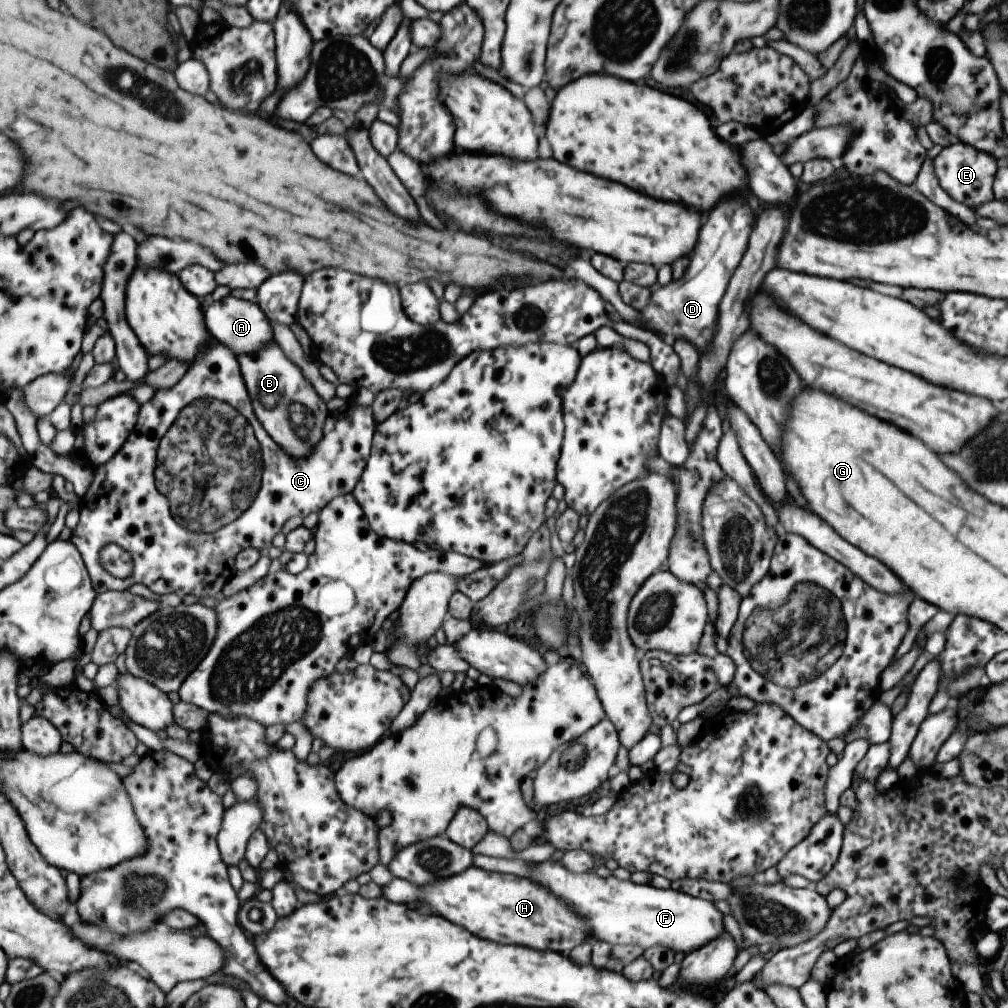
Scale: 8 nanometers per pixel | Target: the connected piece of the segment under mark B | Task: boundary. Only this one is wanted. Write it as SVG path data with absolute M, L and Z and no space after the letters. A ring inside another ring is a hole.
M274 341L267 342L259 352L237 356L237 364L245 382L249 402L253 406L253 414L257 416L265 433L288 456L307 457L321 440L322 427L328 414L326 403Z

